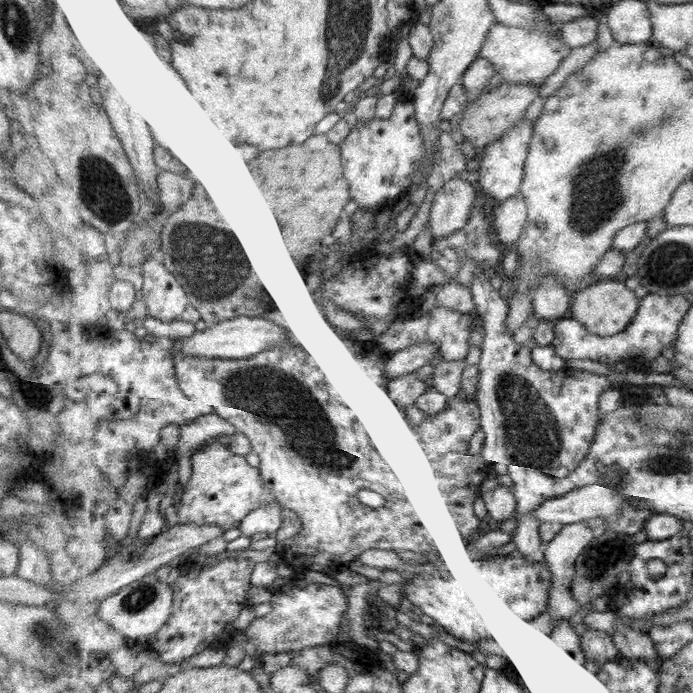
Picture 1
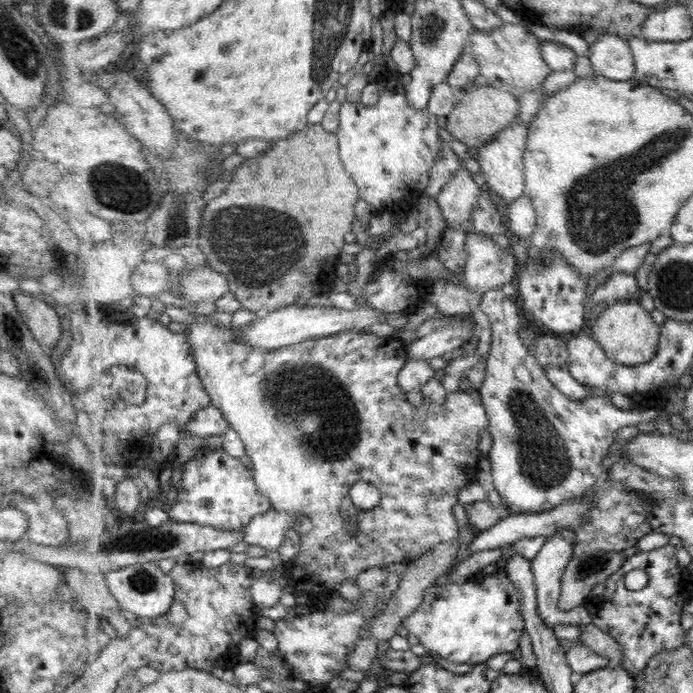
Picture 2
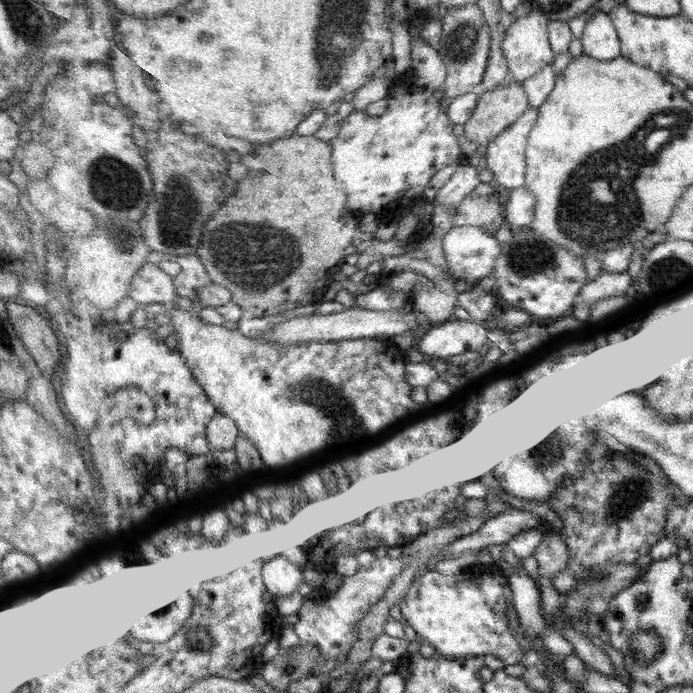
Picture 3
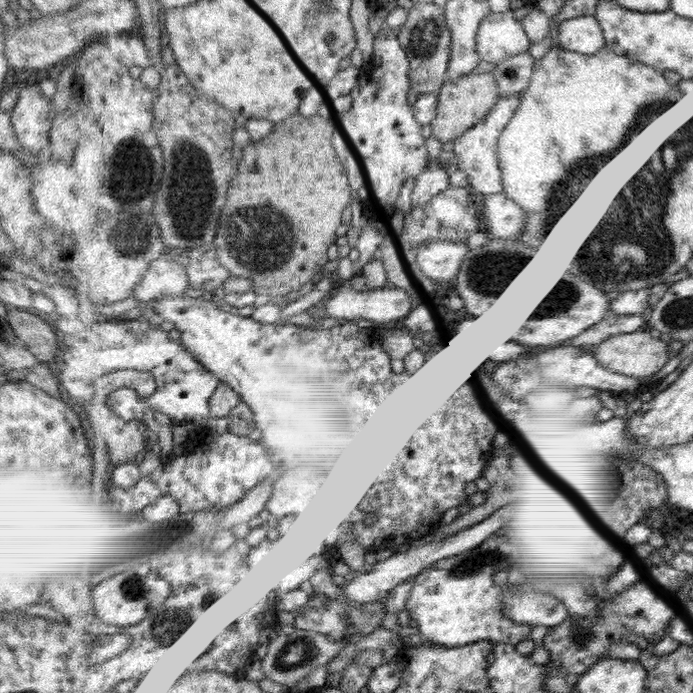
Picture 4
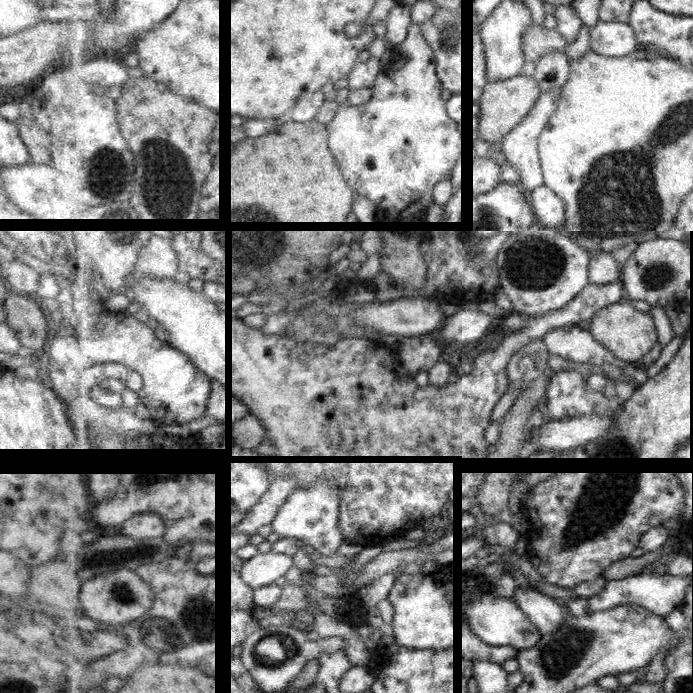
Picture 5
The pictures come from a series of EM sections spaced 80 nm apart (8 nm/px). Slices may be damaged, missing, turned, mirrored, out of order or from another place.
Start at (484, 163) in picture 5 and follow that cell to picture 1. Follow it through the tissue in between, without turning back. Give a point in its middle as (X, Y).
(451, 210)

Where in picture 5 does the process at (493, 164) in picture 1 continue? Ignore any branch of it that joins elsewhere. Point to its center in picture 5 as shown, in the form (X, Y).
(522, 147)

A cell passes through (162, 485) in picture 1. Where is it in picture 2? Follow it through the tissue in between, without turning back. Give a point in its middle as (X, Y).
(210, 421)

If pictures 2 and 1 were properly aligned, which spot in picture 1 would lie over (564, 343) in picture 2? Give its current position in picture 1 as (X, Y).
(549, 327)

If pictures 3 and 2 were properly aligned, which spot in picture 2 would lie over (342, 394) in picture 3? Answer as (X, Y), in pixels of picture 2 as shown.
(338, 390)

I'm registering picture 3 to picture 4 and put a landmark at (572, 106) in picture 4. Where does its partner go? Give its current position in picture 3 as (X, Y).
(587, 107)

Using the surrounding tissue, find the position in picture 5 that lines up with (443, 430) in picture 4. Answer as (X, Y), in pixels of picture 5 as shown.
(437, 430)

